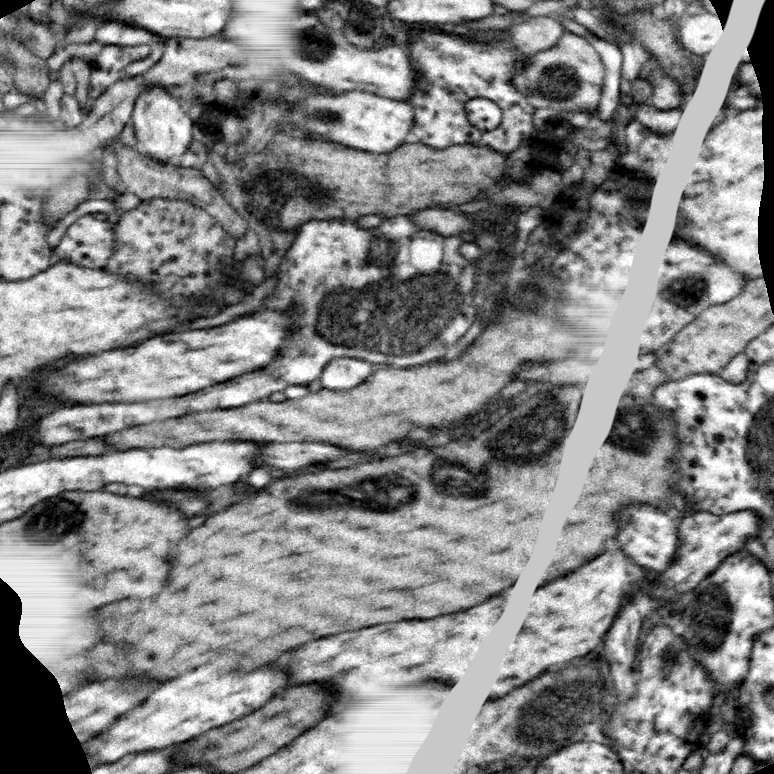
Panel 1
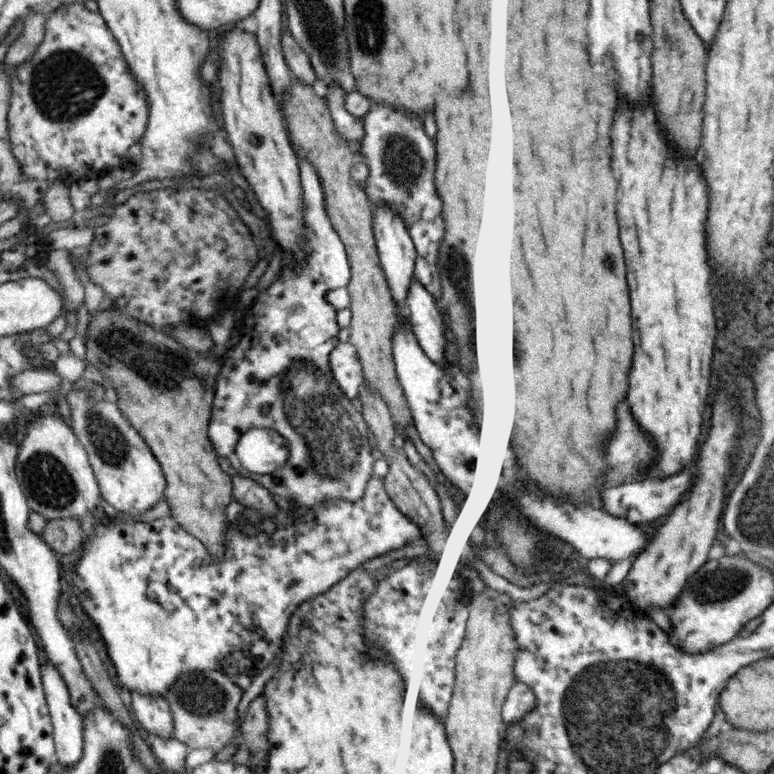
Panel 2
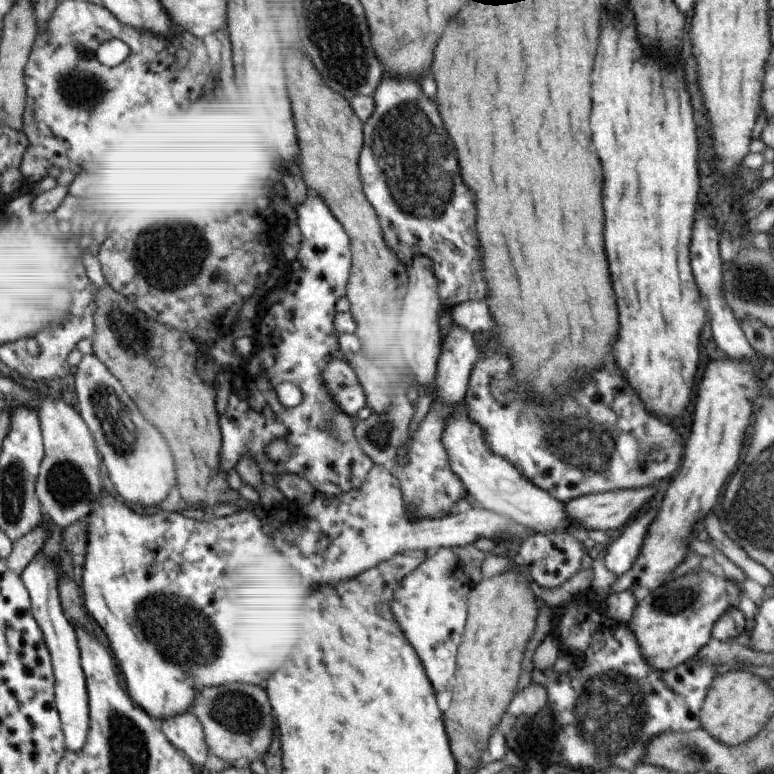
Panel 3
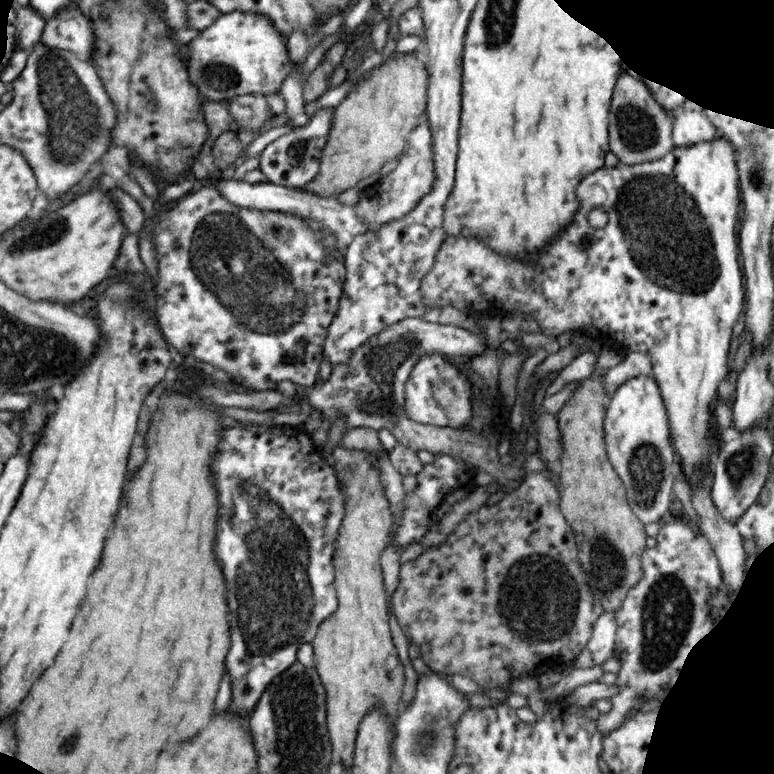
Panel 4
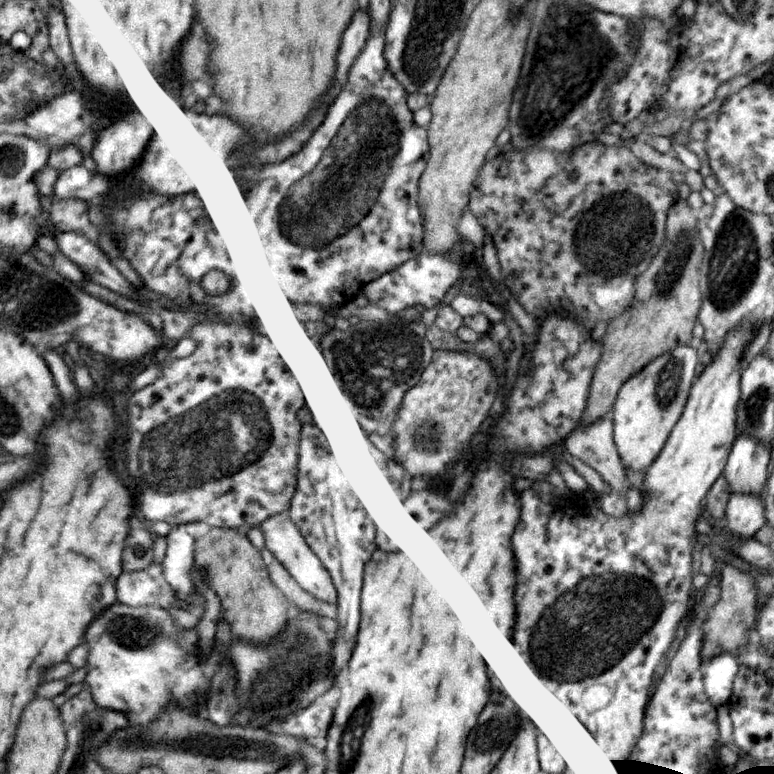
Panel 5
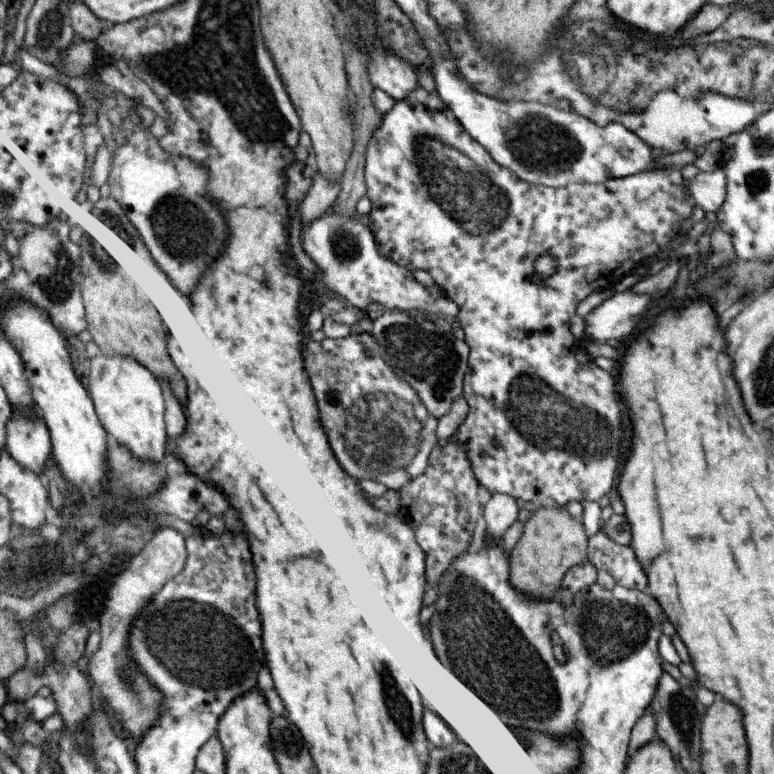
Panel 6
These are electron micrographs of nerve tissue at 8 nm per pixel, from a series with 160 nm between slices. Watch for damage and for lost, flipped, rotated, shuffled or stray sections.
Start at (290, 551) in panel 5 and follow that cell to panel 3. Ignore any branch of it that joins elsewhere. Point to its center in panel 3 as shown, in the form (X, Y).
(431, 604)

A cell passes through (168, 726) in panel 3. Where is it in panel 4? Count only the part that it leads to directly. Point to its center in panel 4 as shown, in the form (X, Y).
(689, 125)

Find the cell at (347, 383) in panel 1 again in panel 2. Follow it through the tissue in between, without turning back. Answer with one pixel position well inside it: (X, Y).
(346, 362)

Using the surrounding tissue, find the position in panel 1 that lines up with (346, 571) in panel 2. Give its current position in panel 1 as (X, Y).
(527, 273)

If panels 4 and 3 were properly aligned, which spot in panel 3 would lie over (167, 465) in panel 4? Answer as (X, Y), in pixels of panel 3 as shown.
(562, 232)

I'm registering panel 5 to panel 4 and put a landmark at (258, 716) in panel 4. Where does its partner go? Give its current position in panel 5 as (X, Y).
(400, 28)

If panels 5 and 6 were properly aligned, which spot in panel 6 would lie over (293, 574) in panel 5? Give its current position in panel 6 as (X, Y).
(485, 559)

